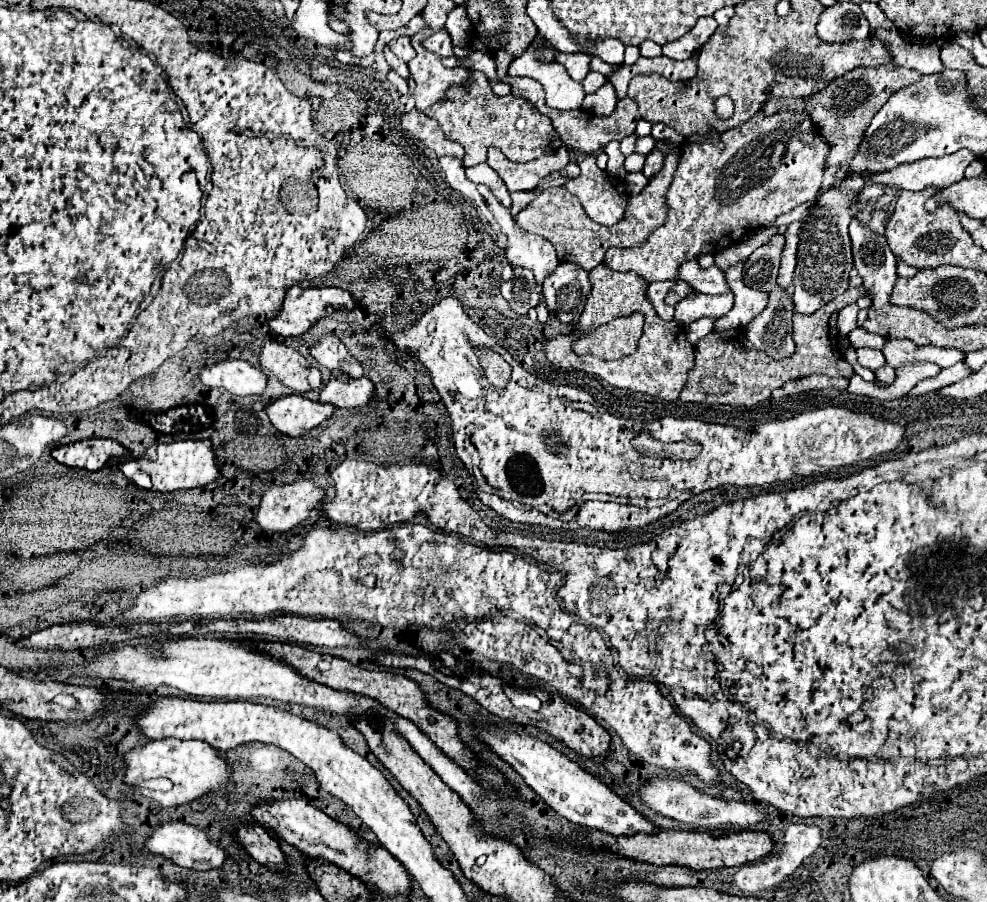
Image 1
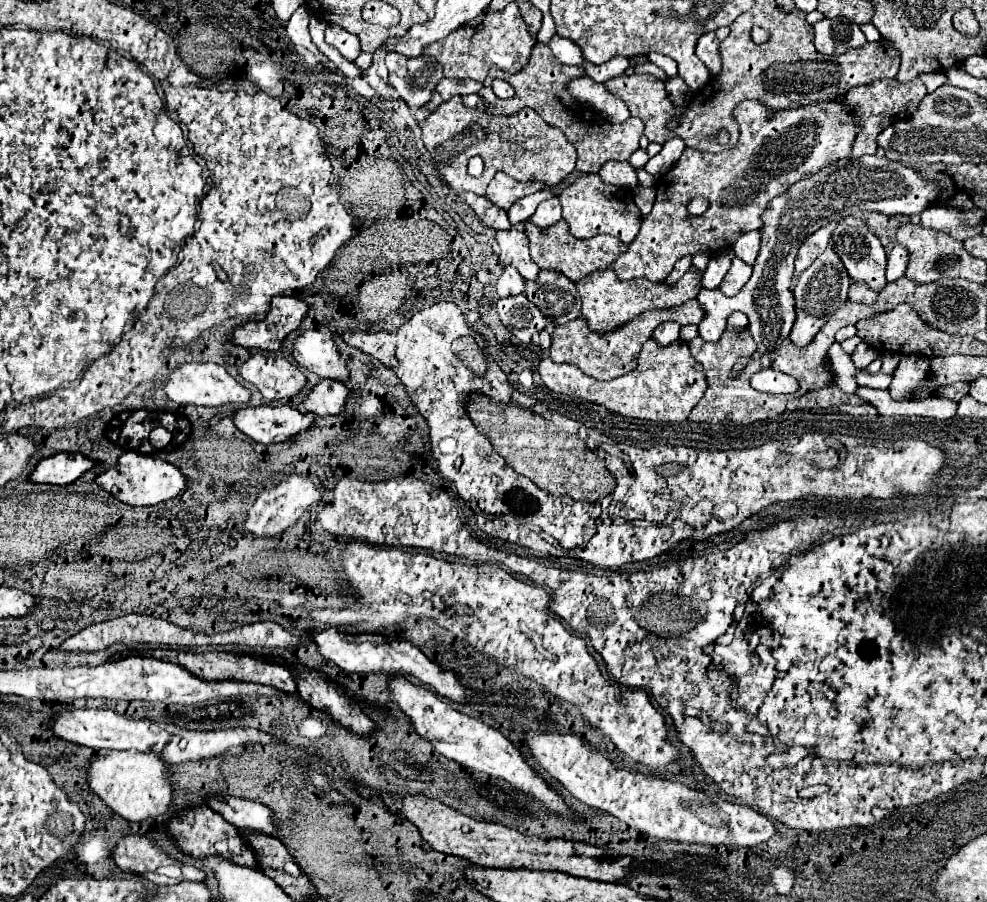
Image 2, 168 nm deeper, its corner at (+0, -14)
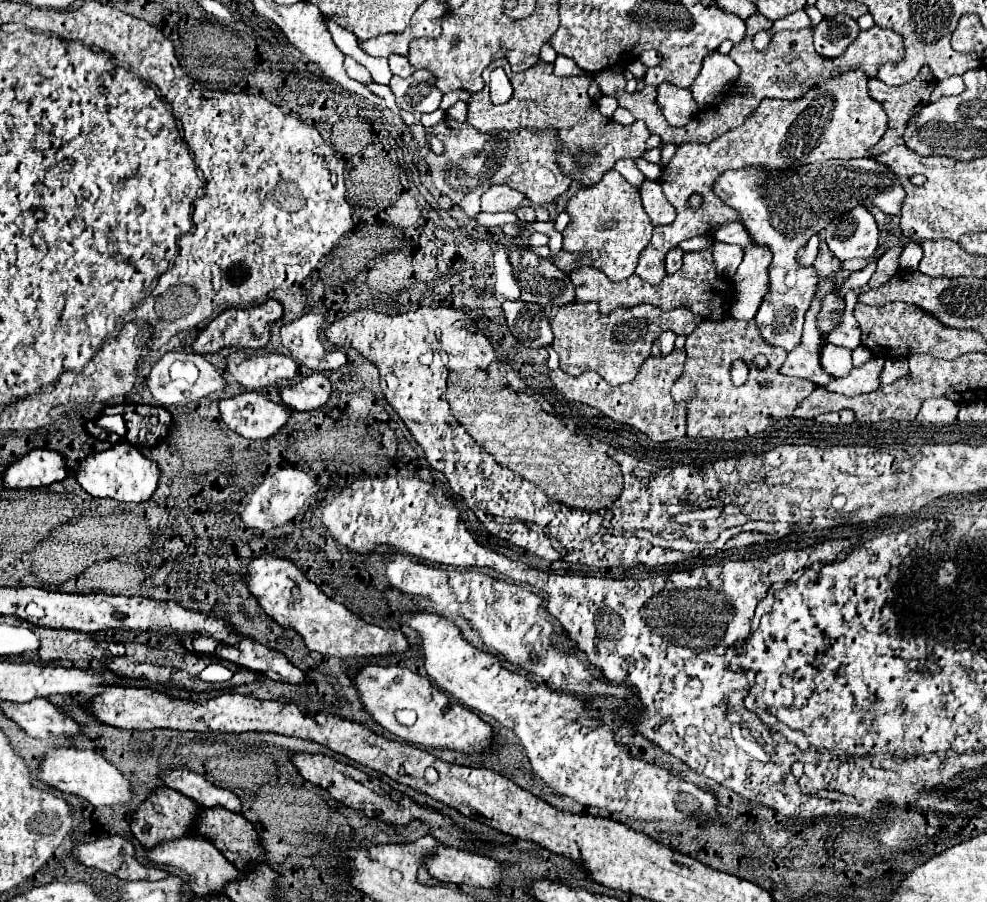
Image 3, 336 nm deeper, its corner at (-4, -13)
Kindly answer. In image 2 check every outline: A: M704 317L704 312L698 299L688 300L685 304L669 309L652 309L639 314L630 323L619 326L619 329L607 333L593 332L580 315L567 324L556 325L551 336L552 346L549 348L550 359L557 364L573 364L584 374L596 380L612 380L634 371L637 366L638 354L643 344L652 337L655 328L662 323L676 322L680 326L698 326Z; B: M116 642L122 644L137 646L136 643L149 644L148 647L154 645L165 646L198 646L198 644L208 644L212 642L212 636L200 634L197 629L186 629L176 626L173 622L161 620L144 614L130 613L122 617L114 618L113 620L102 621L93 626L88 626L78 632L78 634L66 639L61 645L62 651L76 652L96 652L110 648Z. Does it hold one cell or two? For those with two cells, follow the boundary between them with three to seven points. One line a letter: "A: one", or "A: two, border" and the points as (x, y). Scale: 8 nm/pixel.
A: one
B: one

